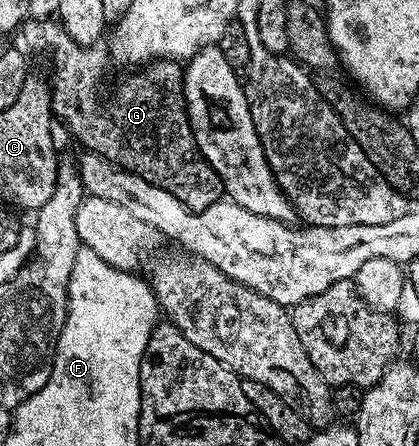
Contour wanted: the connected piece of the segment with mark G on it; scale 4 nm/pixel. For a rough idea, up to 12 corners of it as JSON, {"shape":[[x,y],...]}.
{"shape":[[60,21],[53,115],[85,146],[192,210],[222,201],[195,144],[184,69],[156,59],[99,111],[106,51]]}

